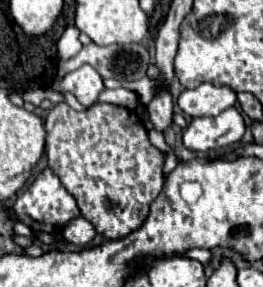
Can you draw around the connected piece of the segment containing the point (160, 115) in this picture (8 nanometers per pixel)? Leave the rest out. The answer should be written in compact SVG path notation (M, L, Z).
M159 92L149 104L149 118L153 122L153 130L165 132L173 124L173 104L171 104L171 94L169 92Z

